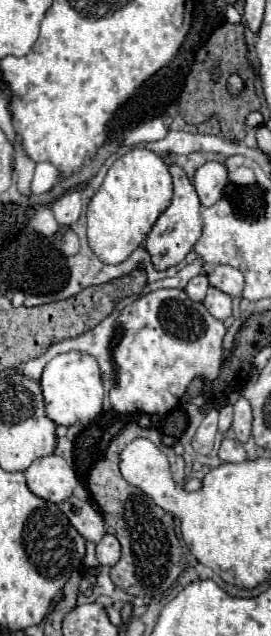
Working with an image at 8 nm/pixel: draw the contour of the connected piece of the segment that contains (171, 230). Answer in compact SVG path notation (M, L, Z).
M169 166L169 170L173 176L173 200L169 208L161 214L161 218L155 222L153 230L147 234L147 240L145 240L145 250L151 256L153 268L159 272L169 270L177 266L179 262L183 262L185 256L195 246L195 242L201 238L201 228L203 228L203 220L199 216L201 204L199 204L199 196L195 194L191 180L185 176L185 172L179 166Z

